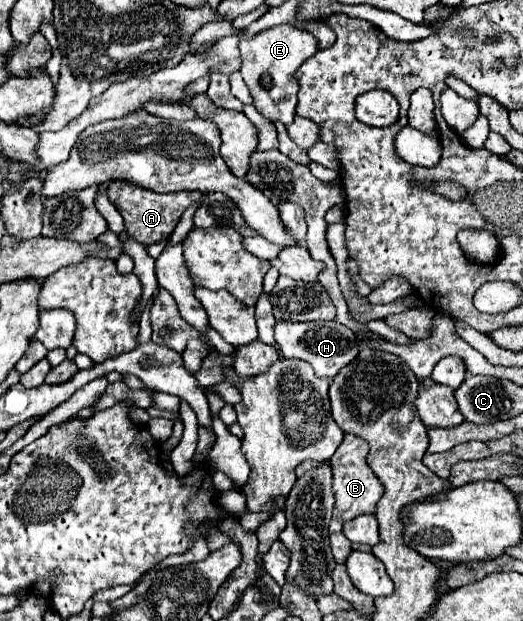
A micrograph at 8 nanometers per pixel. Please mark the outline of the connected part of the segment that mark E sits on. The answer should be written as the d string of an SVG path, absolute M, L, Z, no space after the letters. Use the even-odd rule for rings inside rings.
M278 25L272 29L266 29L264 33L258 33L252 41L242 41L240 43L240 57L242 57L242 69L240 75L244 83L250 89L250 95L254 99L254 107L262 117L268 121L280 121L284 125L290 125L294 121L294 107L296 107L296 93L298 85L294 81L296 69L310 59L318 51L318 39L302 29L300 25ZM260 75L270 75L274 85L272 89L260 87Z

